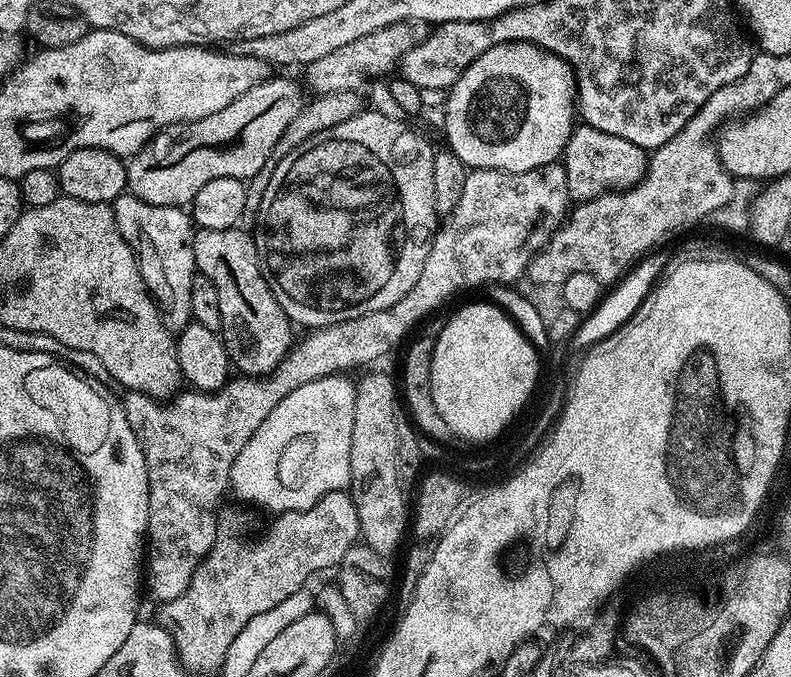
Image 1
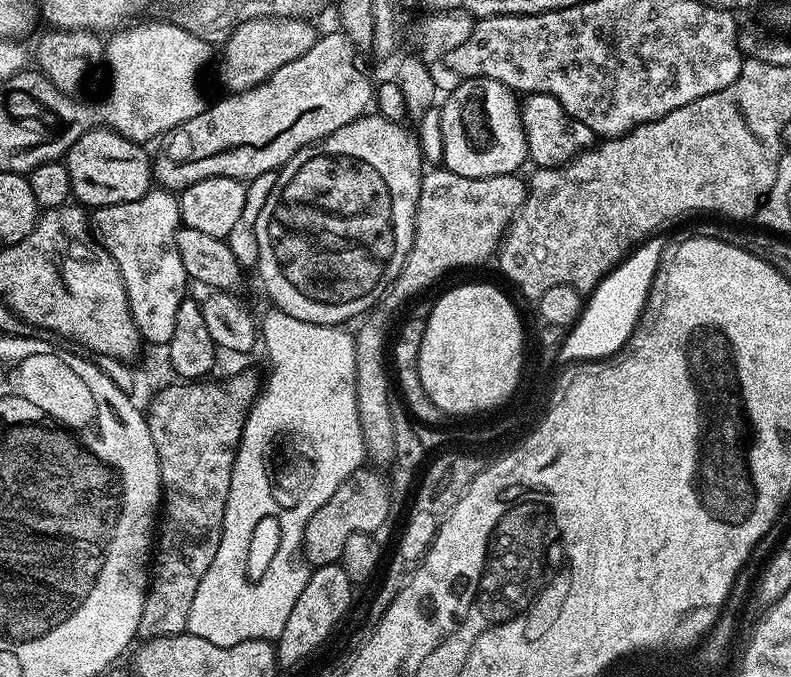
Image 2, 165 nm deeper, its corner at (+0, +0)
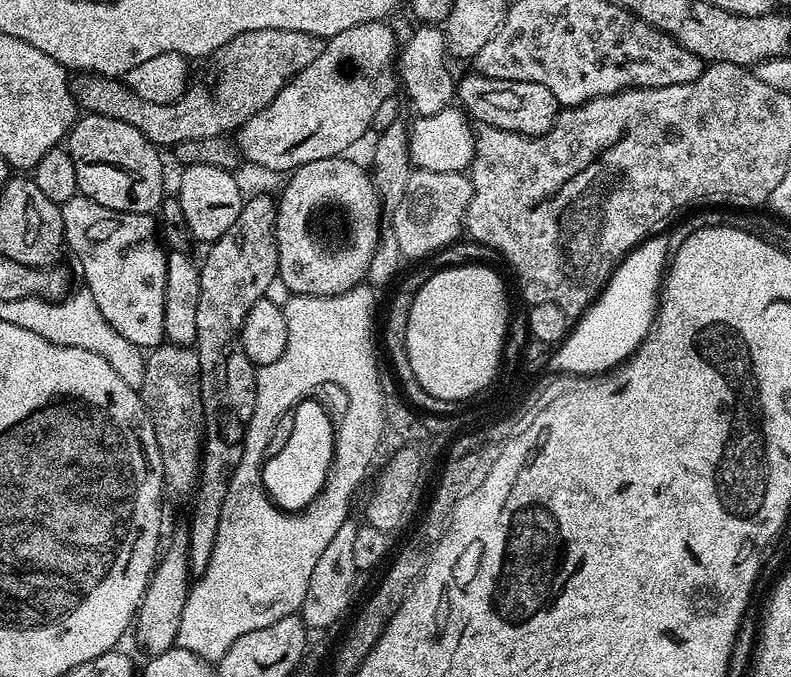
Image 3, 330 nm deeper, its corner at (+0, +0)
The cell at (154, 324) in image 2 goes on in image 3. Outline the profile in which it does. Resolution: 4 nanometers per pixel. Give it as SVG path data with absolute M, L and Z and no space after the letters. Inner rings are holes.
M76 195L70 202L60 205L64 243L67 251L76 252L80 268L84 271L87 292L98 302L102 318L141 350L151 350L165 343L164 339L164 299L166 298L166 255L165 245L158 235L158 220L146 212L119 212L106 206L98 206L90 198Z

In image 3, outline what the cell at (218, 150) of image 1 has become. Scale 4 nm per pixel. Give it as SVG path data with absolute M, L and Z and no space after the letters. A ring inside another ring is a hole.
M383 20L362 22L362 26L350 26L350 30L342 30L342 34L331 37L322 54L295 76L270 106L258 110L254 118L238 129L239 155L249 164L268 167L277 174L288 174L306 162L344 156L351 144L369 135L379 104L386 102L386 98L393 96L398 88L398 40L396 44L390 25Z

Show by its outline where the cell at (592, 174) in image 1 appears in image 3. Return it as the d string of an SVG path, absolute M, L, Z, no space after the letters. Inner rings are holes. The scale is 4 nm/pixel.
M479 74L471 75L459 77L456 96L459 107L477 125L494 126L498 130L510 130L523 136L541 136L552 129L552 123L562 111L554 94L550 94L550 90L546 90L546 86L538 82L514 82L486 78Z

